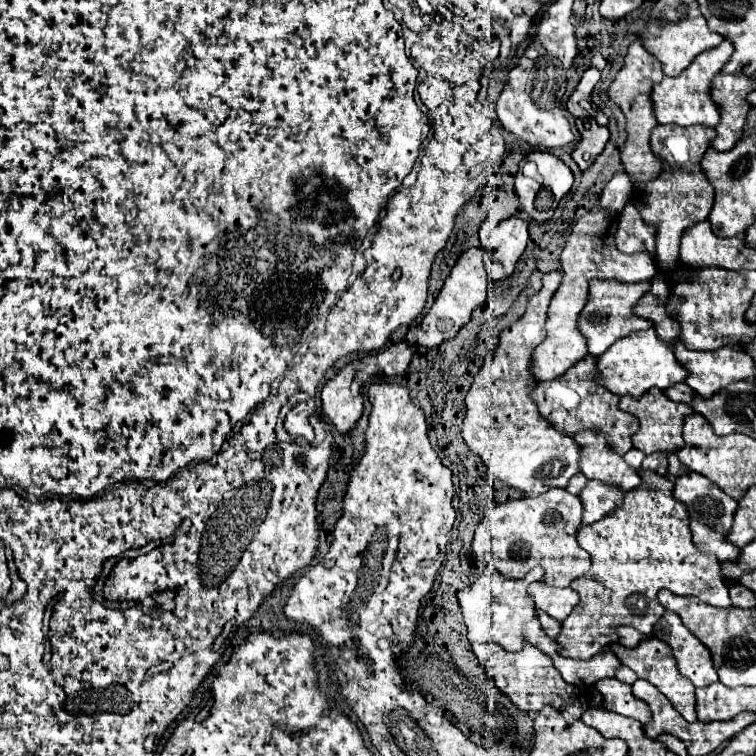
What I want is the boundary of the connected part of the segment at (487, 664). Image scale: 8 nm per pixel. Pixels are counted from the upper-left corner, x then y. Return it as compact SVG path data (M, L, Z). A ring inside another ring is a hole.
M474 643L472 645L474 655L484 665L488 677L492 677L494 685L510 697L510 701L522 709L522 711L540 711L544 705L556 707L568 725L580 719L580 715L590 707L588 697L582 689L576 685L570 685L562 679L562 675L552 665L552 659L540 651L540 647L534 647L532 643L526 643L526 647L518 653L508 653L496 643Z

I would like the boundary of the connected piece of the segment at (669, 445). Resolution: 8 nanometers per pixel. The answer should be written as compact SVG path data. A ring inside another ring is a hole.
M654 387L654 389L646 391L646 395L642 395L642 397L624 395L620 399L620 409L628 411L640 419L640 429L632 437L632 443L642 453L646 453L646 455L658 453L658 451L668 453L668 451L676 451L678 447L682 447L682 423L684 423L684 417L692 413L692 409L686 403L670 401L670 399L666 399L666 393L662 389Z

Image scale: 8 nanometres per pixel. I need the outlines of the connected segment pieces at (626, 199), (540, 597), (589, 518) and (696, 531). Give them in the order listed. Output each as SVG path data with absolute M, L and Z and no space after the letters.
M626 171L616 173L606 183L606 187L602 191L602 199L600 199L602 207L608 209L608 211L612 211L612 213L620 213L622 207L626 207L626 203L630 203L632 189L634 189L634 185L632 185L630 177L626 175Z
M536 581L528 587L534 603L536 603L536 609L540 611L546 611L550 617L554 617L556 621L564 621L572 607L576 607L578 603L578 593L572 591L570 587L554 587L554 585L548 585L548 583L542 583L542 581Z
M588 481L586 487L580 493L582 505L584 505L584 517L582 523L594 523L614 511L624 493L620 487L610 487L610 483L598 483L598 481Z
M696 471L684 473L676 479L674 487L674 499L684 503L690 511L690 531L692 531L692 543L702 549L702 553L714 553L720 563L736 561L740 555L740 549L734 547L728 541L728 533L734 521L734 511L738 509L738 503L728 497L718 485L714 485L704 475L698 475Z

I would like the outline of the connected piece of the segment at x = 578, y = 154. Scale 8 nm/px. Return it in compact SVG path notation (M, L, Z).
M592 117L582 119L582 123L580 123L580 119L576 119L576 127L582 133L582 141L576 145L572 157L578 163L578 167L582 171L586 171L594 163L594 159L602 153L604 145L608 143L610 131L608 131L608 127L598 125L596 119L592 119Z

